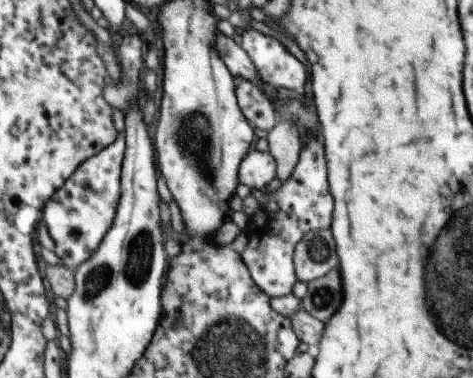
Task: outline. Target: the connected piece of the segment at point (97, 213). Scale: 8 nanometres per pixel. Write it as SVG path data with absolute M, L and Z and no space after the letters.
M125 131L116 141L85 159L65 181L43 209L42 223L55 242L54 253L69 270L75 271L101 245L105 233L113 225L113 217L121 197L121 171L126 149Z

